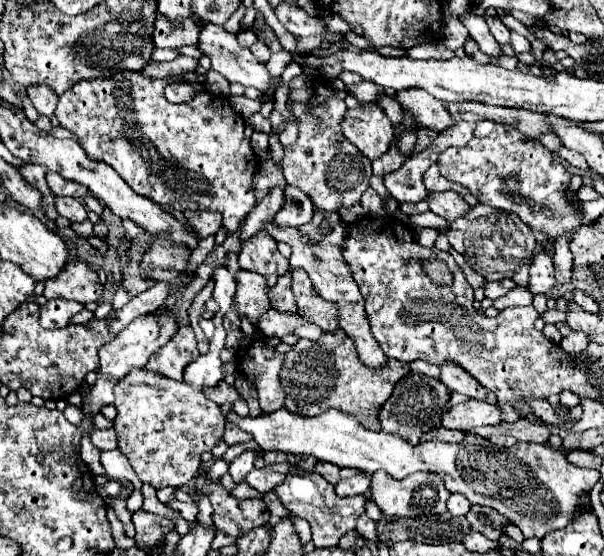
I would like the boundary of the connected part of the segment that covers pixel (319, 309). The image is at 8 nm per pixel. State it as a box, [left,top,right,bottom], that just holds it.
[292,270,338,332]

